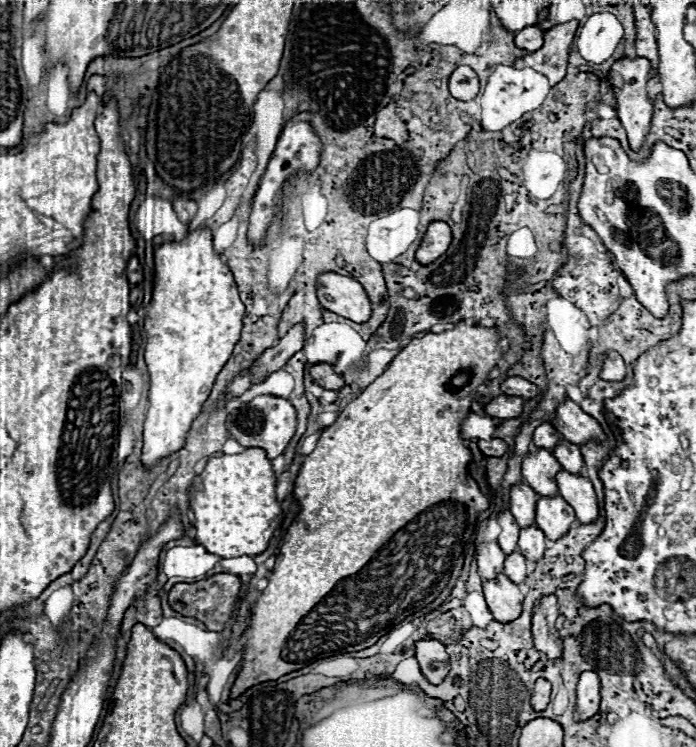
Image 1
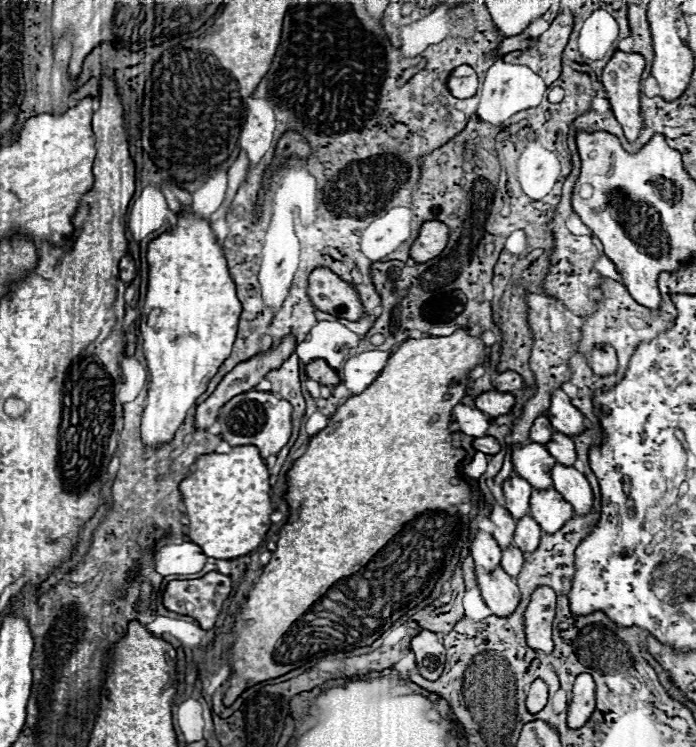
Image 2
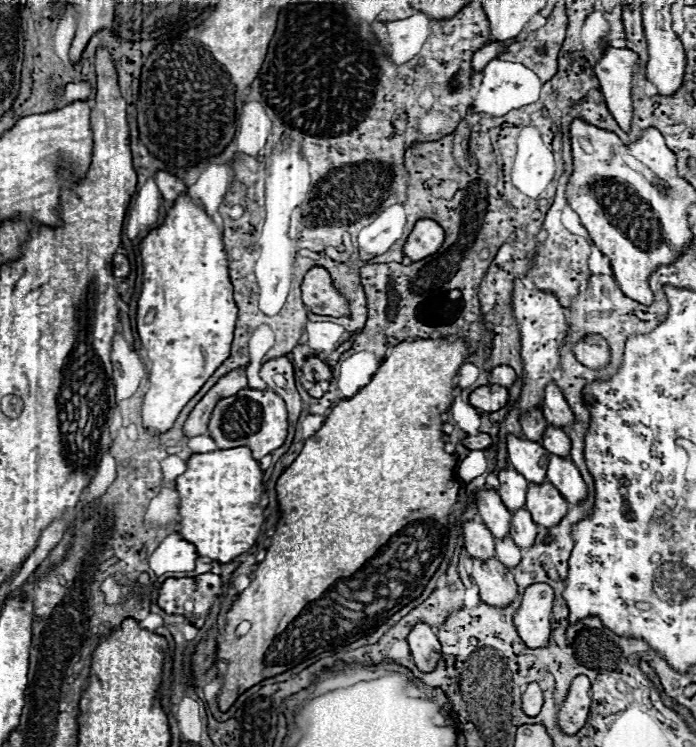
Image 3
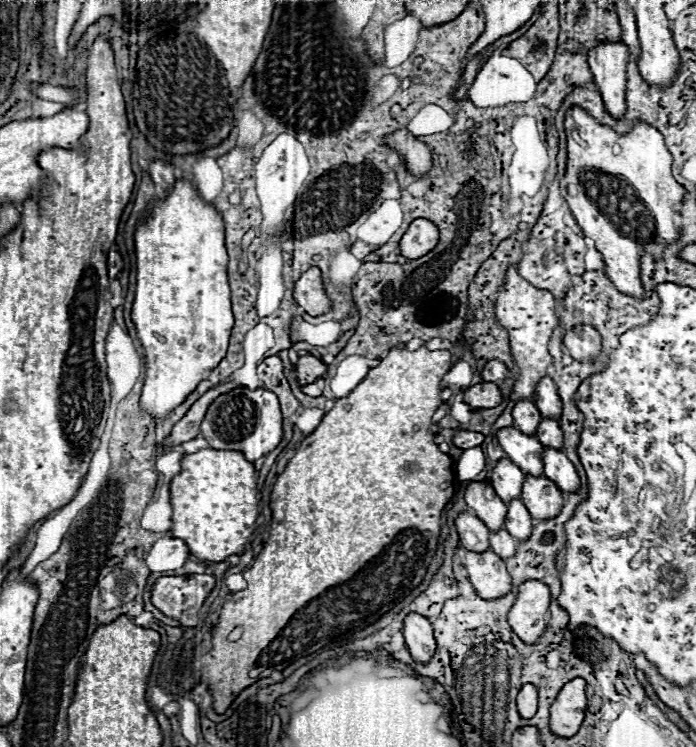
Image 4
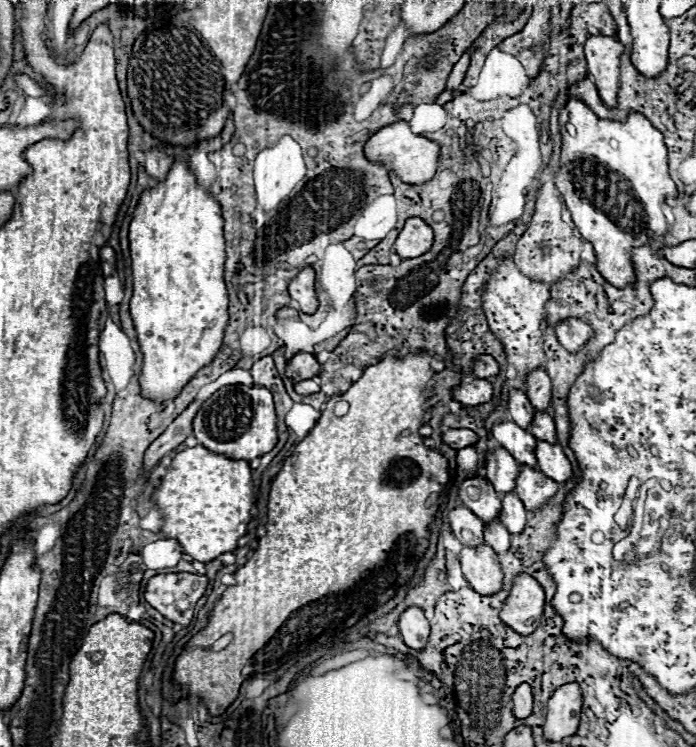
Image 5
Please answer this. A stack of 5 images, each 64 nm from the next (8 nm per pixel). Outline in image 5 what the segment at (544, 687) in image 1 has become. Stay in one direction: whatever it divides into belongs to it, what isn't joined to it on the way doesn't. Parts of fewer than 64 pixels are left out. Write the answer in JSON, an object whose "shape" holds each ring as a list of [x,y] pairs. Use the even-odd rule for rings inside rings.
{"shape":[[[520,684],[514,694],[512,694],[512,702],[514,702],[514,716],[516,718],[528,718],[532,714],[532,690],[528,684]]]}

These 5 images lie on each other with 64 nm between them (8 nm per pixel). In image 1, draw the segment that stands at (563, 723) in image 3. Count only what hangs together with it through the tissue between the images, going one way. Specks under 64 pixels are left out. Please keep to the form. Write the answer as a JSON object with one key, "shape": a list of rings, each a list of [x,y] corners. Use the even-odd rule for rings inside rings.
{"shape":[[[582,672],[576,686],[578,722],[592,718],[600,706],[600,680],[596,672]]]}

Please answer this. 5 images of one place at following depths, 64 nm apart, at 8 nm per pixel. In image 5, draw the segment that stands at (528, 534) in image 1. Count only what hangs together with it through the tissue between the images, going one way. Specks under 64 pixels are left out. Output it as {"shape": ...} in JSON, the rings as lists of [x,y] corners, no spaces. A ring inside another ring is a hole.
{"shape":[[[514,492],[502,494],[502,510],[498,514],[498,520],[512,532],[518,534],[526,526],[526,508],[522,500]]]}

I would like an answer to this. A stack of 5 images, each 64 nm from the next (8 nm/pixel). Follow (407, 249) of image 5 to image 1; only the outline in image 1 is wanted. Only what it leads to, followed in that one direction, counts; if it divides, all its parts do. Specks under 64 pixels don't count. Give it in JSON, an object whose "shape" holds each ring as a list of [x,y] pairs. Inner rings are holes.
{"shape":[[[430,222],[418,250],[416,250],[416,260],[420,264],[430,264],[434,262],[434,258],[442,256],[448,246],[450,246],[450,238],[452,238],[452,232],[450,232],[450,226],[446,222]]]}

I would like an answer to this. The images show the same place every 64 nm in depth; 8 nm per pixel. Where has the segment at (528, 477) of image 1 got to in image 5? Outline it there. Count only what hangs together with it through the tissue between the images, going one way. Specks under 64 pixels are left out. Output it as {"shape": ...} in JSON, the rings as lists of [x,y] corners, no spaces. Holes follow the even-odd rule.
{"shape":[[[504,420],[492,426],[492,436],[498,440],[498,444],[502,444],[514,456],[518,464],[536,466],[536,458],[534,458],[536,438],[528,430],[520,428],[512,420]]]}

